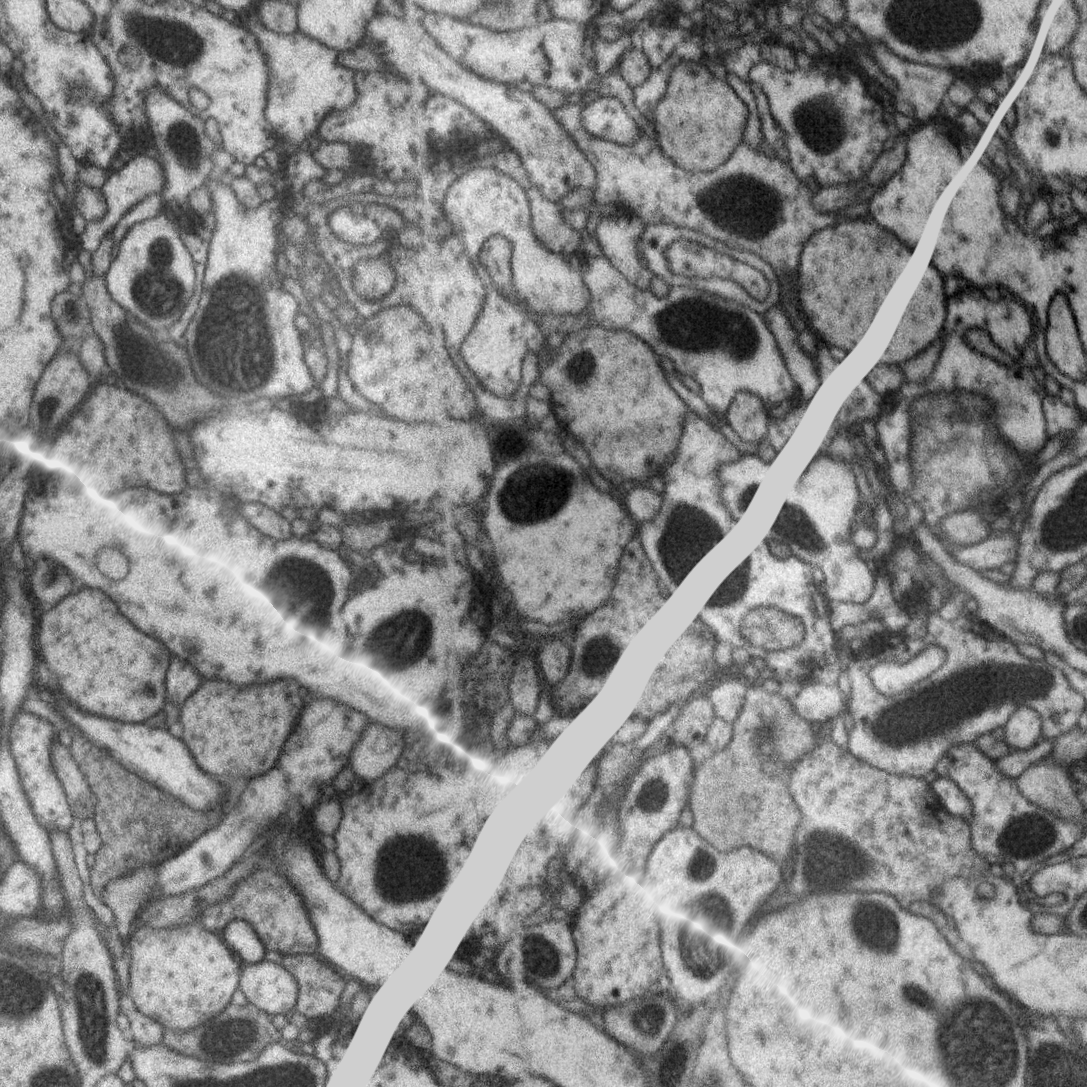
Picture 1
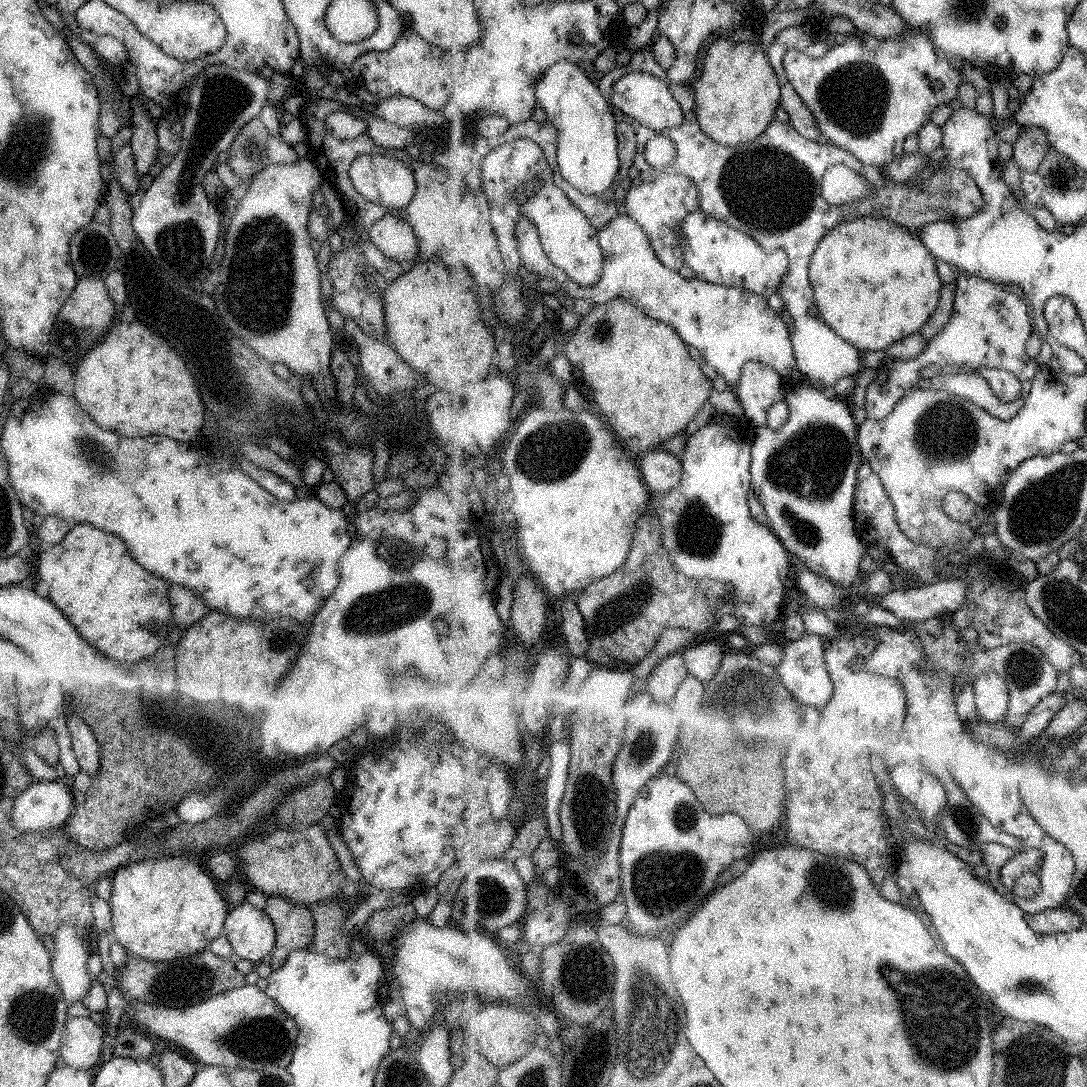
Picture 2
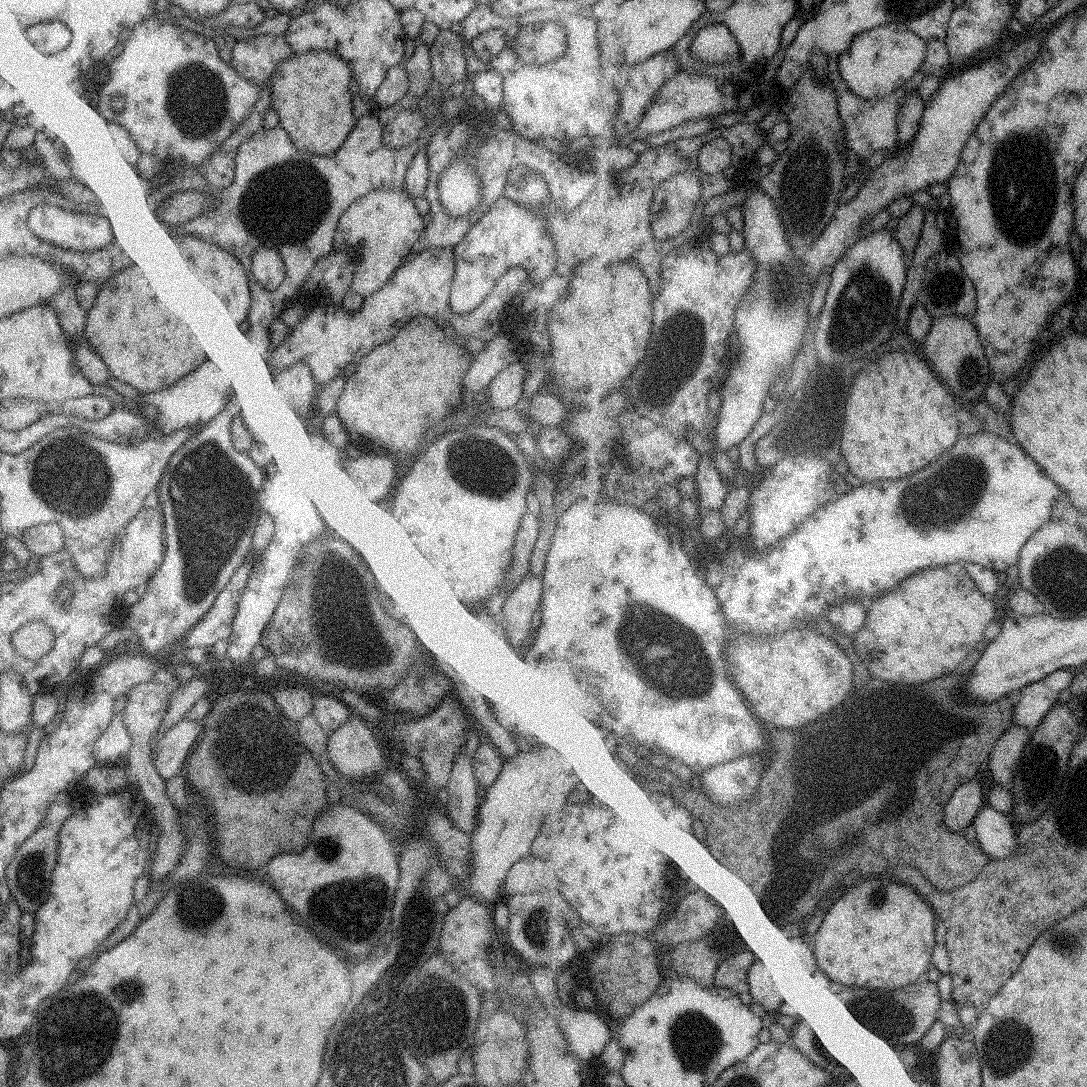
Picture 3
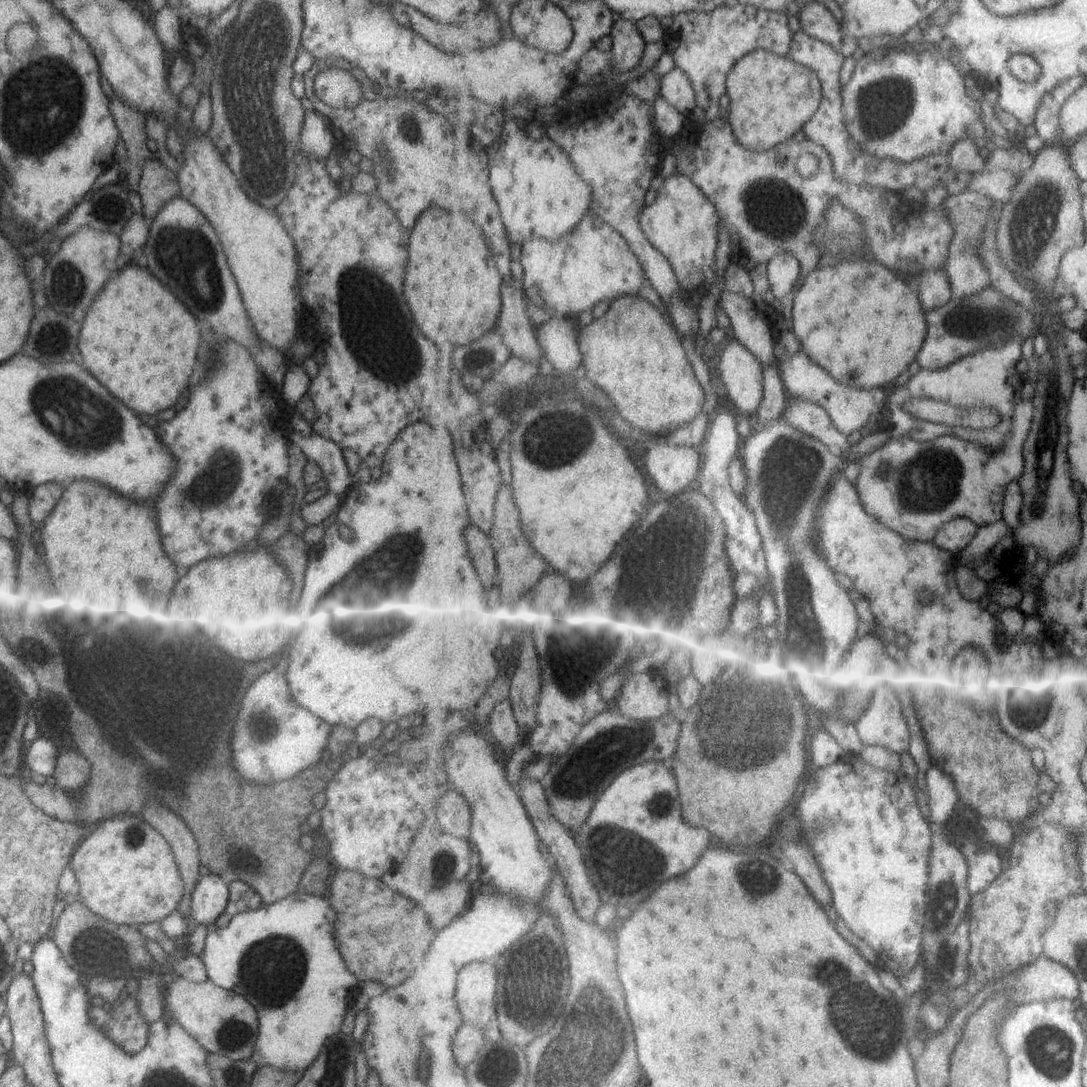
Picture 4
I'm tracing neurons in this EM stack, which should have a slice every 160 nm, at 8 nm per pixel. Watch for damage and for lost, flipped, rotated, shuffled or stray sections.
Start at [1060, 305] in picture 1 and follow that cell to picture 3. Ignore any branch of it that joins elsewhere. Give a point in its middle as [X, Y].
[89, 489]

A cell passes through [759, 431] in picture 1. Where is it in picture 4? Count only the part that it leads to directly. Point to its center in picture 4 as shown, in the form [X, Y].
[743, 377]

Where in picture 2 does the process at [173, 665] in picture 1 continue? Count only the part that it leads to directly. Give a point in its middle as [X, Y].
[186, 608]

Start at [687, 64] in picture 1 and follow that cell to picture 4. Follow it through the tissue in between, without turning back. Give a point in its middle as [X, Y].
[773, 98]

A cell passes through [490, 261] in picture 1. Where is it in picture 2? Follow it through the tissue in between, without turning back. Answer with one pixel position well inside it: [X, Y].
[729, 327]

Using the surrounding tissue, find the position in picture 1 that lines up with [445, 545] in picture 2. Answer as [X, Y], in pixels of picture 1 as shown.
[439, 576]

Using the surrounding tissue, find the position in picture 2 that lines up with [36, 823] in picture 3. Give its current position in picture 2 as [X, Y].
[981, 785]

